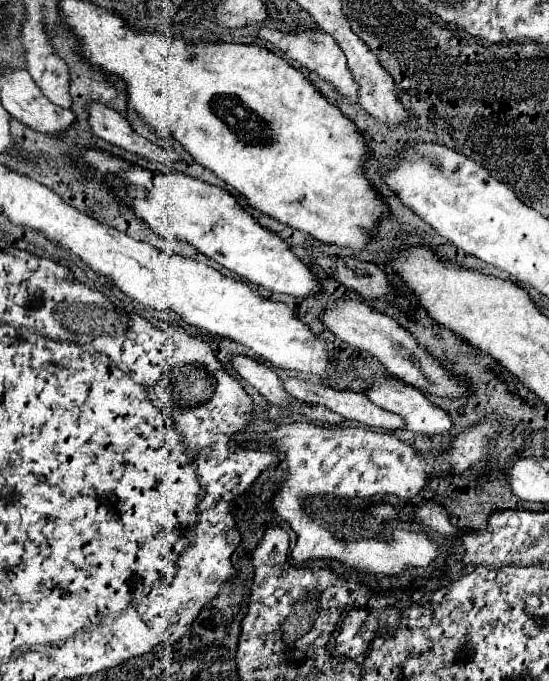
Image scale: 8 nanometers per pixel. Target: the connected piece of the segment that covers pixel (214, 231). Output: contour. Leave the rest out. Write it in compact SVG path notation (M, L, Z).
M97 149L85 151L83 157L87 165L95 169L95 179L107 181L109 173L119 173L123 179L127 177L125 187L131 189L127 193L127 203L135 209L137 217L161 237L179 237L239 277L275 293L309 299L323 291L319 277L291 251L291 245L273 231L261 227L225 189L183 173L151 173Z

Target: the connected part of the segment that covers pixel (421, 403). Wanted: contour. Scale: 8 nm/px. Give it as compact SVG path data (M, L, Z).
M377 377L371 387L365 393L375 405L393 411L397 415L401 415L405 419L405 429L413 431L413 433L421 433L421 435L443 435L453 427L453 421L449 417L449 413L445 413L441 407L433 405L417 387L405 385L397 379L385 379L385 377Z

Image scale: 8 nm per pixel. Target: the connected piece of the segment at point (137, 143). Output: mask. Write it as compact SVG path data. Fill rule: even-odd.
M91 103L87 107L89 111L89 123L91 129L97 137L101 137L103 141L121 147L125 151L131 151L147 161L157 161L163 165L169 163L177 163L181 159L181 155L175 149L165 149L165 147L157 147L151 141L147 141L145 137L137 135L131 125L113 109L99 105L99 103Z

